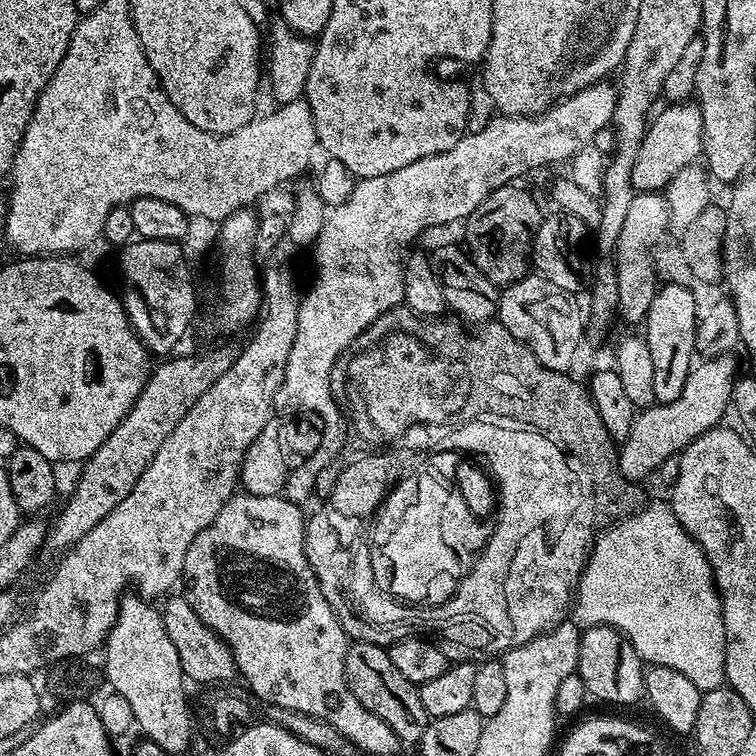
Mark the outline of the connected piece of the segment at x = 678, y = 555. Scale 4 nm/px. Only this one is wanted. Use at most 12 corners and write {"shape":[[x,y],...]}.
{"shape":[[671,503],[596,537],[574,593],[641,660],[703,694],[720,594]]}

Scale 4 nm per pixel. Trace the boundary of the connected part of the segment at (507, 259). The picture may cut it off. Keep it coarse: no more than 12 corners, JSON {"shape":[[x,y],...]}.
{"shape":[[496,186],[468,217],[466,251],[497,289],[530,272],[542,211]]}

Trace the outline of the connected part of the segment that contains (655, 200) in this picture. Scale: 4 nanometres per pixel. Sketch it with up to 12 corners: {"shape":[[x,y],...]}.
{"shape":[[660,192],[630,202],[618,234],[619,319],[639,325],[658,287],[670,228]]}

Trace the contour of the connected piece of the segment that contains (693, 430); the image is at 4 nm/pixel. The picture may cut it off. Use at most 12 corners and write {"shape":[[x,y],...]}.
{"shape":[[729,354],[697,363],[669,404],[637,415],[618,448],[626,479],[723,421],[738,379]]}

